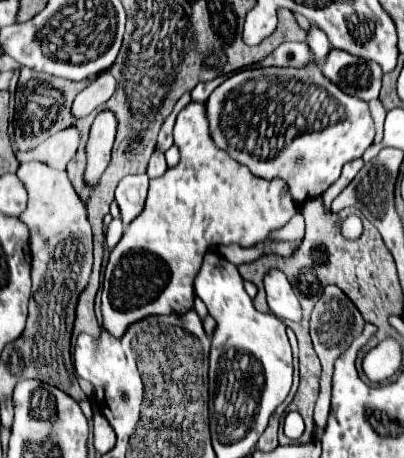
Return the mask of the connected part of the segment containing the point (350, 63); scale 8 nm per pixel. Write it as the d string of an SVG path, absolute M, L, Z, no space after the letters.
M331 49L327 59L321 63L321 71L331 79L343 93L361 101L379 97L383 71L377 63L363 61L347 51Z

